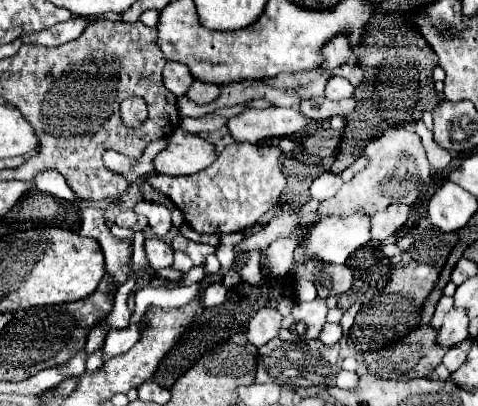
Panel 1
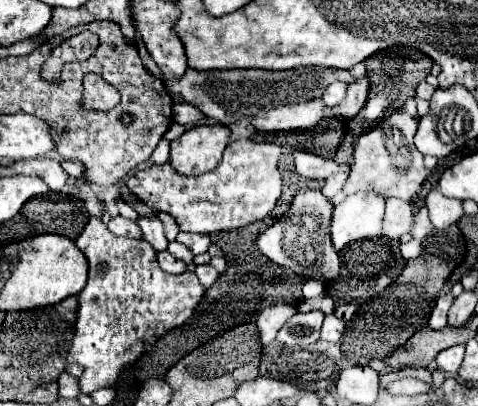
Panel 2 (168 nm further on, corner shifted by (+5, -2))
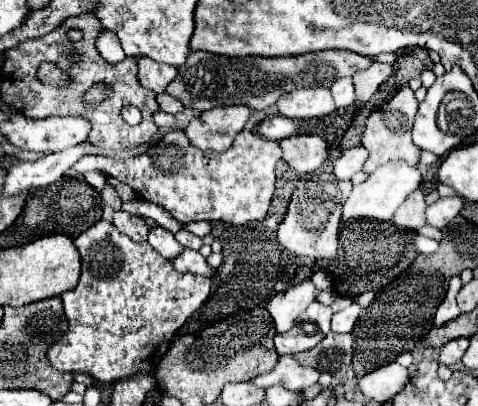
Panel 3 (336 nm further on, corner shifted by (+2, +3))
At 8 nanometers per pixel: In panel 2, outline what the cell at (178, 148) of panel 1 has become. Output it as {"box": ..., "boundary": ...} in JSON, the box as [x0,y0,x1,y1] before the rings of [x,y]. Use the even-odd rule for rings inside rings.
{"box":[170,125,228,175],"boundary":[[[194,125],[172,141],[170,161],[182,175],[202,175],[220,163],[228,139],[228,125]]]}

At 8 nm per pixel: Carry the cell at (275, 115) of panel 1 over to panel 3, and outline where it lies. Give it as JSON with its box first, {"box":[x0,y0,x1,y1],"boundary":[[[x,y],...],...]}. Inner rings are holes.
{"box":[277,88,335,120],"boundary":[[[301,88],[281,96],[277,100],[277,110],[291,120],[309,120],[331,114],[335,104],[329,88]]]}

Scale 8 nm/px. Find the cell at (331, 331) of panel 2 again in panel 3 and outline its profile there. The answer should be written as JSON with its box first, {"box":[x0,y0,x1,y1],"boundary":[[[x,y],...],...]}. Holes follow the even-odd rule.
{"box":[331,304,361,334],"boundary":[[[351,304],[349,308],[333,314],[333,322],[331,322],[331,330],[337,332],[337,334],[345,334],[345,332],[351,332],[353,326],[355,326],[355,320],[359,316],[361,308],[357,304]]]}

